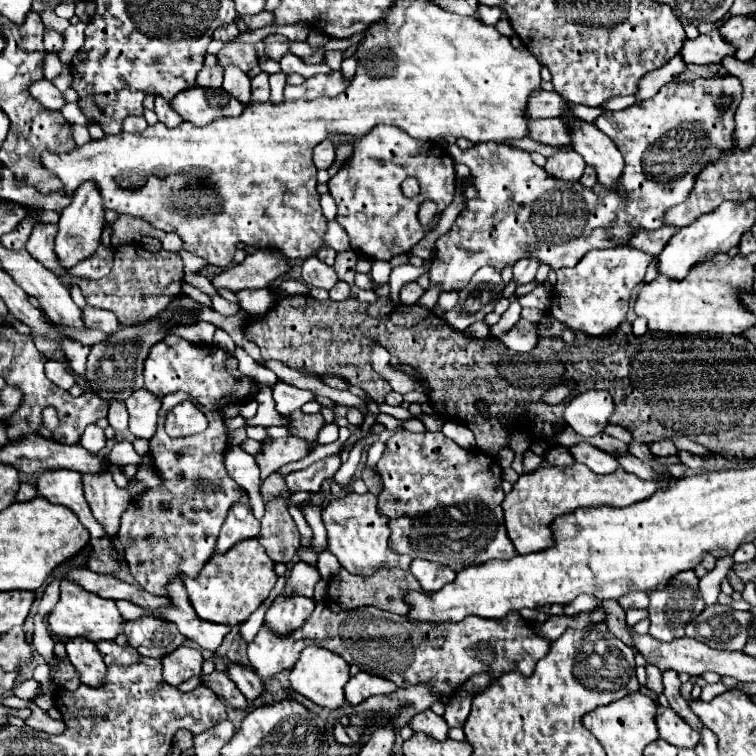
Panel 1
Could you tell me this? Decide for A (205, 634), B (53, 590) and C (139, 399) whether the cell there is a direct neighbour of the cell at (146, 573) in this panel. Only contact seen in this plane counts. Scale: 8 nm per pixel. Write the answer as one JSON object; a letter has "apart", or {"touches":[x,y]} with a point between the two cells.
{"A":{"touches":[170,583]},"B":"apart","C":{"touches":[156,428]}}

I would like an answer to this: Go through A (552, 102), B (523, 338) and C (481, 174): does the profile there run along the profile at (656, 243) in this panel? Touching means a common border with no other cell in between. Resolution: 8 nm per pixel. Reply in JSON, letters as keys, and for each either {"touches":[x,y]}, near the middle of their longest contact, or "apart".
{"A":"apart","B":"apart","C":{"touches":[643,230]}}

